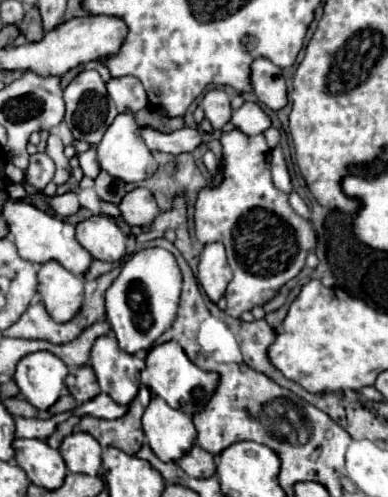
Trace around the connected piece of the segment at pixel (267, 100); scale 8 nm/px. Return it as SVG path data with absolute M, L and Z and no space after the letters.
M259 57L251 63L251 87L259 101L273 111L279 111L287 105L287 91L281 69L265 57Z

